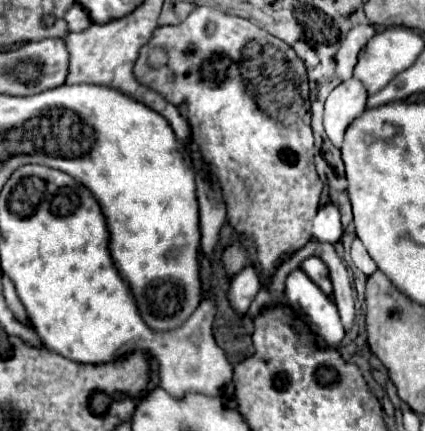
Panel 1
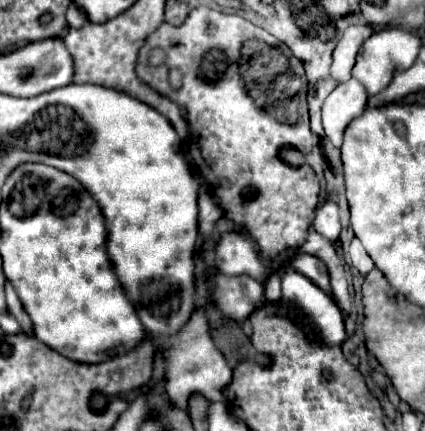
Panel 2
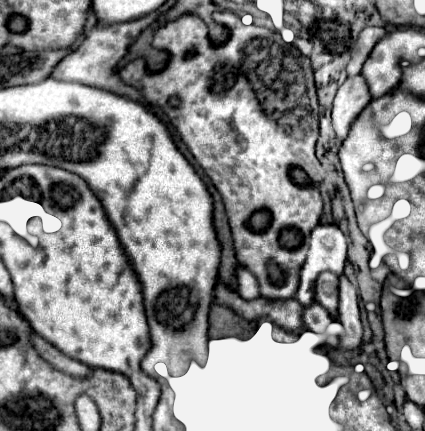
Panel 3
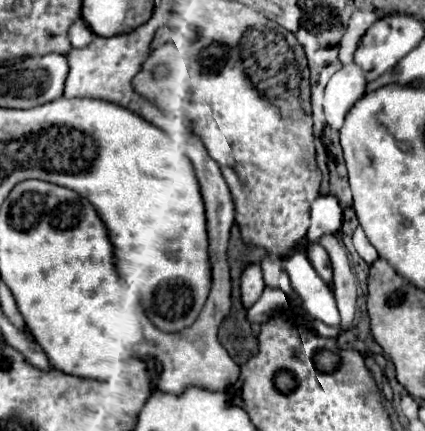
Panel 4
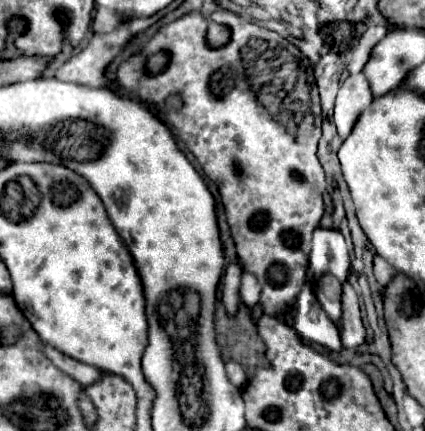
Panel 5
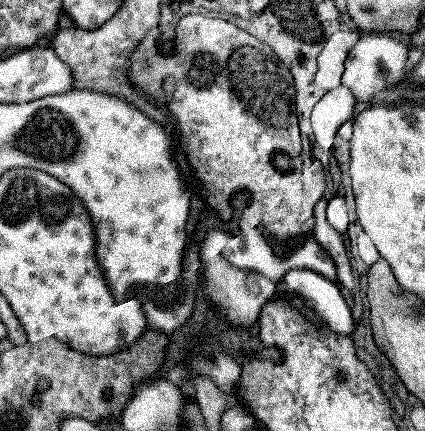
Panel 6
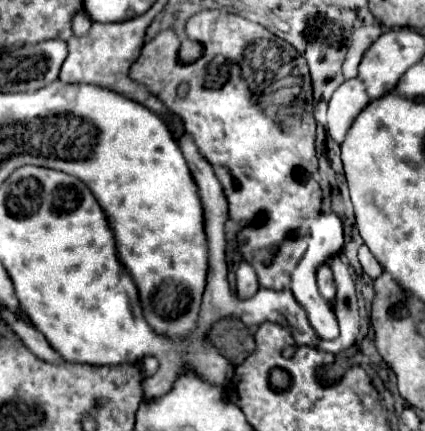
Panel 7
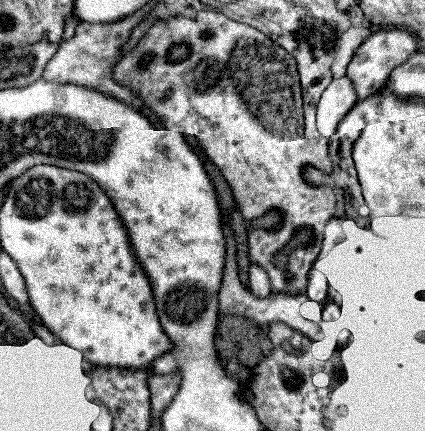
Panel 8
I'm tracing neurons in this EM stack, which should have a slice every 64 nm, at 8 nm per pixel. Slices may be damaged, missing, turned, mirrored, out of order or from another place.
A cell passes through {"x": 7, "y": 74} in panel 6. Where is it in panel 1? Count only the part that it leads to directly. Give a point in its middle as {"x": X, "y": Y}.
{"x": 38, "y": 66}

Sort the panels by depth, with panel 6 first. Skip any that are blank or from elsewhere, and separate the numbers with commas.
6, 2, 1, 4, 7, 8, 3, 5

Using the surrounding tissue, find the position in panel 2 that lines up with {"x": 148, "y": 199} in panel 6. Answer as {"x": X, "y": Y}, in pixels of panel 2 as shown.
{"x": 157, "y": 193}

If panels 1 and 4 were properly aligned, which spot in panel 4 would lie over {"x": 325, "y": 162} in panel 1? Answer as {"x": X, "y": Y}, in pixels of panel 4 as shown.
{"x": 324, "y": 148}

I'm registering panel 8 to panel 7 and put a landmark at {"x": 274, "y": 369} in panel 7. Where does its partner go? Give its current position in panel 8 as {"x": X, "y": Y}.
{"x": 287, "y": 369}

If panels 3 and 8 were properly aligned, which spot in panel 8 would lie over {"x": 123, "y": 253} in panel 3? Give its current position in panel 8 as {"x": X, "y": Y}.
{"x": 136, "y": 253}

